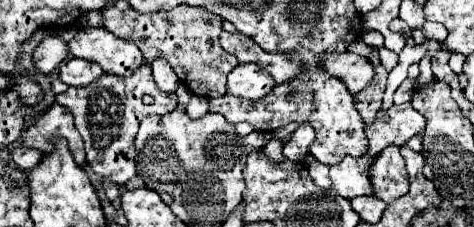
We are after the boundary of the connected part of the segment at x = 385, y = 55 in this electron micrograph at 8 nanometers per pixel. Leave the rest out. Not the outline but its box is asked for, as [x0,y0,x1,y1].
[379,48,397,72]

